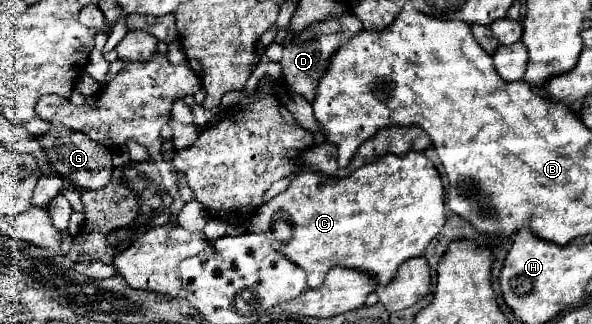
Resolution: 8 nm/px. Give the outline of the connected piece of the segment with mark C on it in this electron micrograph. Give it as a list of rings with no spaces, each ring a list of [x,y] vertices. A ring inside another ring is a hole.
[[[409,152],[407,156],[385,156],[383,160],[367,164],[339,180],[323,180],[323,176],[315,176],[315,172],[295,172],[291,186],[265,202],[263,208],[251,216],[247,230],[263,232],[277,252],[303,268],[309,288],[319,288],[327,270],[333,266],[365,272],[377,278],[379,286],[387,286],[395,278],[399,266],[409,258],[423,256],[427,244],[441,232],[445,224],[443,194],[437,168],[419,152]]]

